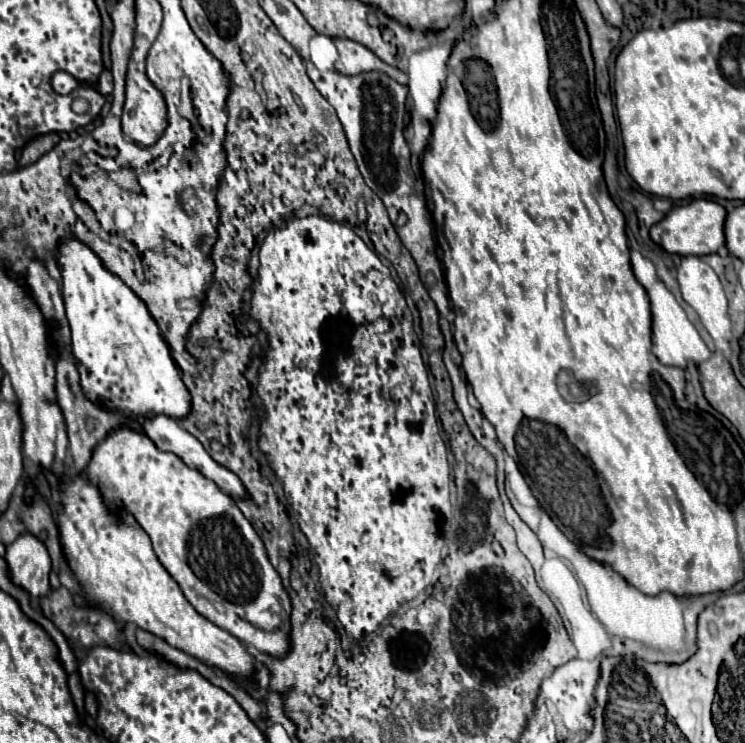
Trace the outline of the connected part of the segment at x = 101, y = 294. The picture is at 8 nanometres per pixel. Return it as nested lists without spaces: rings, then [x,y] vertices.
[[[61,239],[57,263],[61,269],[61,295],[65,301],[65,315],[71,329],[71,349],[81,373],[81,387],[85,395],[95,403],[97,397],[105,399],[109,409],[117,409],[121,413],[139,413],[139,415],[169,415],[173,419],[181,419],[189,413],[191,395],[181,381],[181,373],[171,357],[167,343],[161,337],[161,331],[153,317],[149,315],[145,303],[137,299],[137,295],[117,279],[111,271],[101,267],[101,259],[85,247],[85,243],[77,243],[77,239]]]

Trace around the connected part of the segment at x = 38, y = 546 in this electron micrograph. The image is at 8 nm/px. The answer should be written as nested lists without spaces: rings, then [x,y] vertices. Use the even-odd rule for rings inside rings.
[[[23,533],[15,543],[7,545],[5,561],[11,581],[25,589],[33,603],[35,599],[47,595],[51,559],[45,545],[37,537]]]

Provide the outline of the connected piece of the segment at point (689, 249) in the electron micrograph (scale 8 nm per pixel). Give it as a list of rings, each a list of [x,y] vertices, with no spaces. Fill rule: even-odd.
[[[693,199],[687,205],[673,207],[659,223],[655,223],[649,231],[651,239],[661,245],[667,253],[677,253],[677,255],[709,255],[717,253],[719,247],[725,245],[725,235],[723,235],[723,221],[725,221],[725,209],[707,199]]]

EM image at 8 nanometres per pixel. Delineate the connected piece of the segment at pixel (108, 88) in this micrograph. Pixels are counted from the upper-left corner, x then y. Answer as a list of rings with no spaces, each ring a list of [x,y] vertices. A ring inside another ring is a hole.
[[[103,71],[99,75],[99,79],[97,79],[97,91],[101,91],[103,97],[111,95],[111,91],[113,91],[113,79],[111,79],[111,73],[109,71]]]

